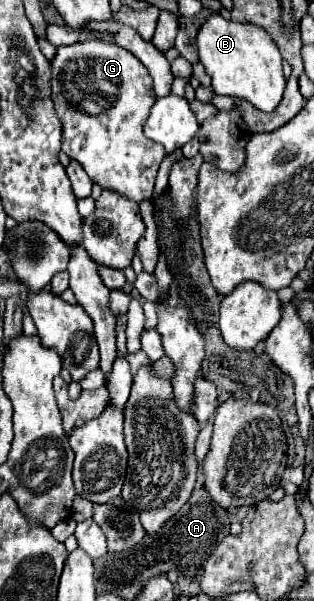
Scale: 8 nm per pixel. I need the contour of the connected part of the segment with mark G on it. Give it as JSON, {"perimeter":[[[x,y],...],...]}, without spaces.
{"perimeter":[[[84,40],[58,48],[50,70],[52,100],[62,122],[62,152],[80,162],[100,188],[114,190],[134,202],[148,200],[164,158],[162,146],[154,146],[142,132],[146,114],[156,102],[146,66],[120,46]]]}

